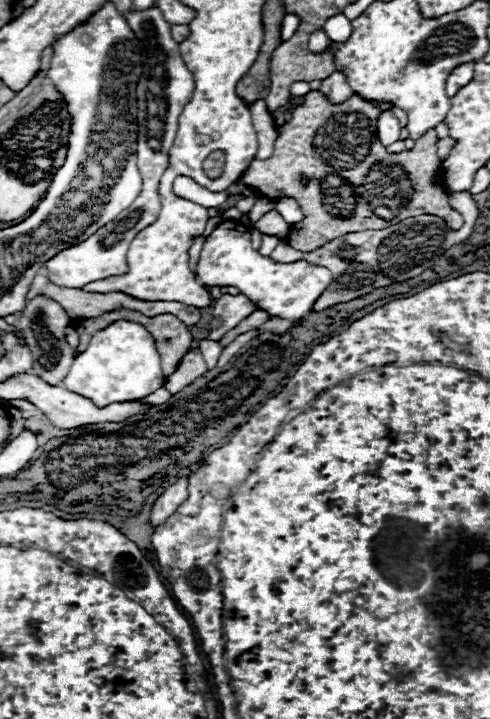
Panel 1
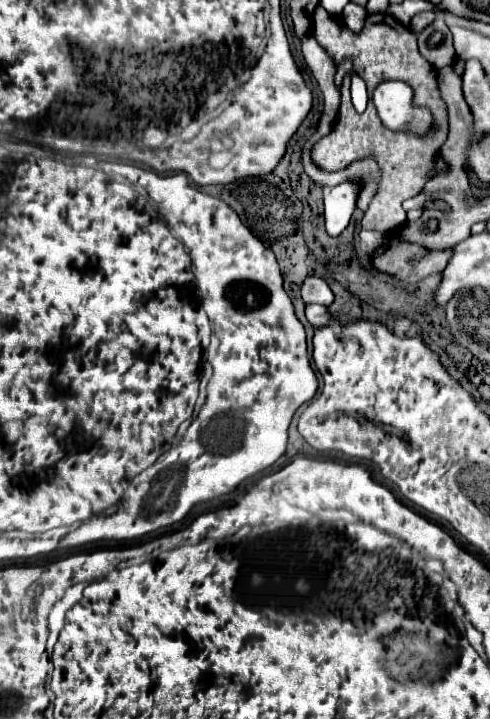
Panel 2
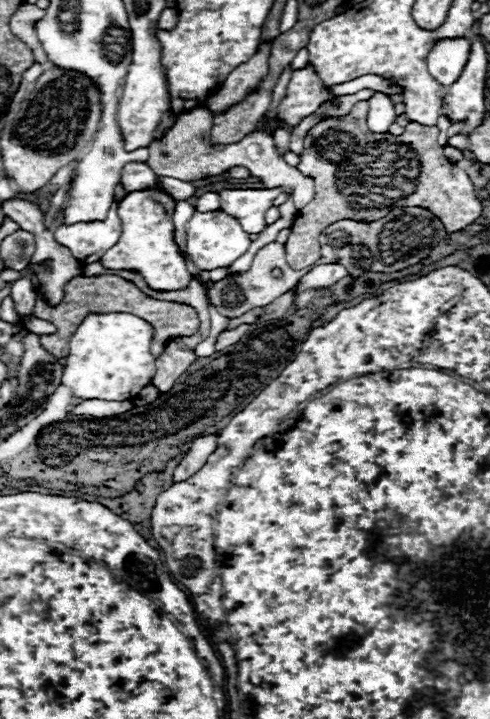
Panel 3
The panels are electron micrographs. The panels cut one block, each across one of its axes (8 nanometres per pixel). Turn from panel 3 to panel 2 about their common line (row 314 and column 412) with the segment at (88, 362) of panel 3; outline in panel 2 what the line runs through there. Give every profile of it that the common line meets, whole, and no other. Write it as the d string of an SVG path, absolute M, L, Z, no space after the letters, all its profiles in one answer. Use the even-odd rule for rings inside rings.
M400 80L380 82L372 94L382 124L394 132L426 136L434 128L432 112L414 104L414 90Z

